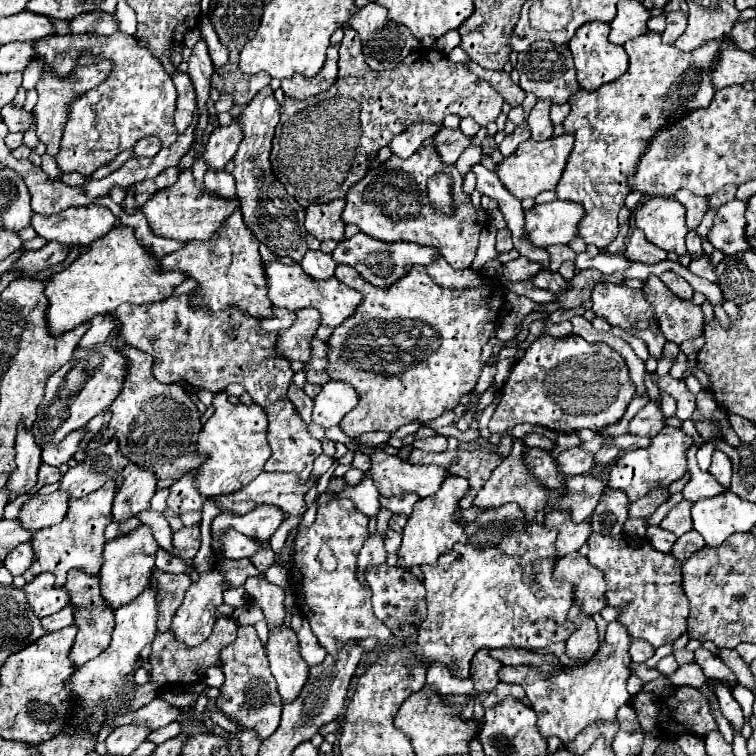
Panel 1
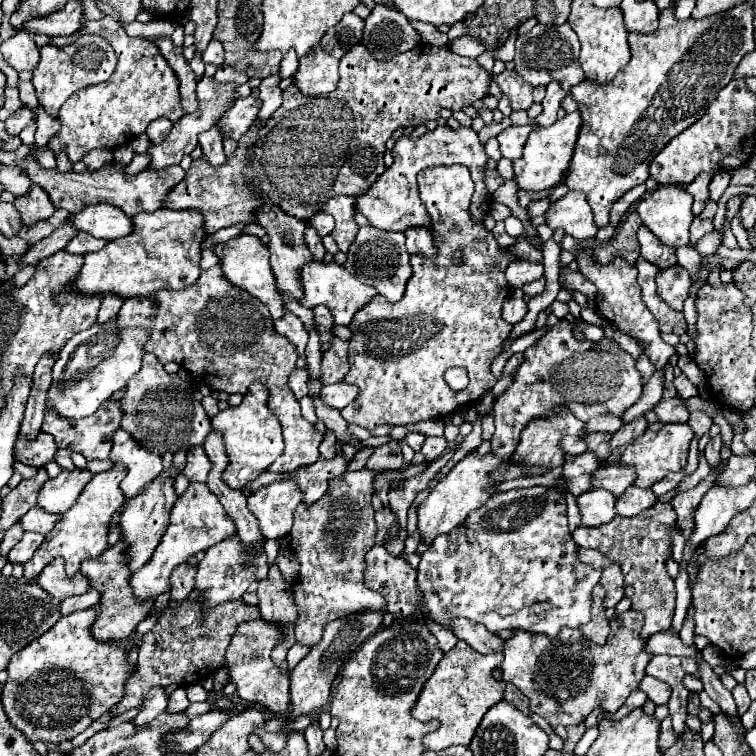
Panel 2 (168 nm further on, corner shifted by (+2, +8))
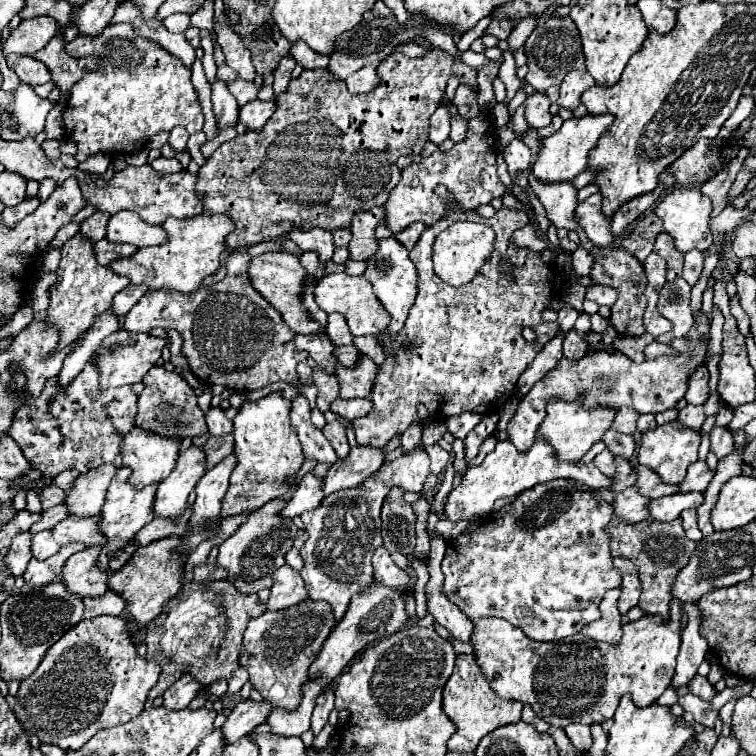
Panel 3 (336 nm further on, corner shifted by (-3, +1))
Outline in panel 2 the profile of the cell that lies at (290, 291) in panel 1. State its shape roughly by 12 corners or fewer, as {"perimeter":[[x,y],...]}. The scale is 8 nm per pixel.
{"perimeter":[[344,266],[302,268],[308,308],[324,304],[336,324],[374,300],[376,288]]}

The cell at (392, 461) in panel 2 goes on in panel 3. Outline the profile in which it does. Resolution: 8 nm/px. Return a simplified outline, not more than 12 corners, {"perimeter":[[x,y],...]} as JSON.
{"perimeter":[[413,425],[401,435],[403,455],[420,443],[422,426]]}

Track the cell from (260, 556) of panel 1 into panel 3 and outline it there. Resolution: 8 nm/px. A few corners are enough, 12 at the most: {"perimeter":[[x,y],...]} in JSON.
{"perimeter":[[223,409],[205,413],[211,437],[229,435],[233,423],[223,415]]}

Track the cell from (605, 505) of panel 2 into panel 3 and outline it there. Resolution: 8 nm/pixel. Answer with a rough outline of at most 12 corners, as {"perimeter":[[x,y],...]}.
{"perimeter":[[635,487],[615,495],[613,517],[627,523],[647,519],[649,499]]}

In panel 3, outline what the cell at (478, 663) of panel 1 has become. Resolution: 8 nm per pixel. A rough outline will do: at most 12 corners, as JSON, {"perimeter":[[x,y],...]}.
{"perimeter":[[457,655],[443,691],[449,751],[475,751],[521,703],[491,691],[475,655]]}

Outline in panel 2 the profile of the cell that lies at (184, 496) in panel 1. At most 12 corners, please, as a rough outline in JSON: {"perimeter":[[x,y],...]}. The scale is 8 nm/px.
{"perimeter":[[202,446],[188,452],[182,474],[190,482],[204,482],[210,466]]}

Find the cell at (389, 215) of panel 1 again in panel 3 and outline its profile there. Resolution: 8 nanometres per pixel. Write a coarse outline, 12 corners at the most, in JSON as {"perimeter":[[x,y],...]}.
{"perimeter":[[491,115],[465,139],[403,169],[385,219],[393,235],[433,225],[445,185],[465,210],[503,197]]}

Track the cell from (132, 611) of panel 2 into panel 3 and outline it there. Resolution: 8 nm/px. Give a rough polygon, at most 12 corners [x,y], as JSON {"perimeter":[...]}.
{"perimeter":[[181,537],[137,547],[109,589],[137,627],[179,593]]}

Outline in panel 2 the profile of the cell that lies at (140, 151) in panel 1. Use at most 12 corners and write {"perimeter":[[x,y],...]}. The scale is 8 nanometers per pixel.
{"perimeter":[[158,118],[146,134],[152,144],[160,144],[170,134],[172,122]]}

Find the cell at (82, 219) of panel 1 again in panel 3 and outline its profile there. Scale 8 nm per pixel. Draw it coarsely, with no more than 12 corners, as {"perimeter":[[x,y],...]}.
{"perimeter":[[133,211],[107,223],[111,243],[137,247],[165,243],[165,231],[147,225]]}

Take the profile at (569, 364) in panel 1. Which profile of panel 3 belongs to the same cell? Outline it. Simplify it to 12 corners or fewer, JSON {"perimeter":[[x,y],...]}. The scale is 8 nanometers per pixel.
{"perimeter":[[619,351],[559,359],[507,423],[517,451],[535,443],[551,399],[585,407],[673,409],[703,363],[693,351],[635,363]]}

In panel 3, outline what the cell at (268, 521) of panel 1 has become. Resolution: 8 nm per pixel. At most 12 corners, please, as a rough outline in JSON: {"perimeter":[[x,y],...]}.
{"perimeter":[[311,473],[301,479],[293,499],[281,511],[295,519],[323,499],[321,479]]}

